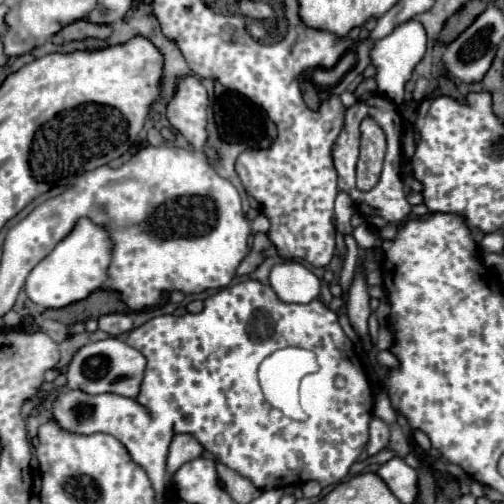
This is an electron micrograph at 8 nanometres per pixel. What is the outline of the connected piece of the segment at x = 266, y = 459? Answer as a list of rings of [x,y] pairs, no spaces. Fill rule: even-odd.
[[[247,279],[211,295],[201,313],[187,313],[183,317],[163,315],[135,327],[129,331],[125,343],[141,351],[147,359],[145,377],[135,401],[155,419],[169,417],[173,433],[195,437],[205,451],[217,457],[215,461],[247,477],[257,489],[303,485],[311,479],[319,481],[323,487],[335,485],[349,473],[369,441],[373,395],[363,365],[343,333],[337,313],[319,299],[307,305],[281,303],[269,285]],[[285,347],[301,347],[317,355],[319,371],[307,375],[305,383],[301,383],[301,397],[307,413],[305,421],[293,421],[271,407],[259,387],[257,373],[261,361]]]

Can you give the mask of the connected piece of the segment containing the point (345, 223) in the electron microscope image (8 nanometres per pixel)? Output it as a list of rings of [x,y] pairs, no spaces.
[[[339,193],[337,199],[335,199],[335,227],[341,235],[351,235],[353,233],[353,227],[349,223],[351,215],[355,213],[355,205],[353,201],[349,199],[347,193]]]

